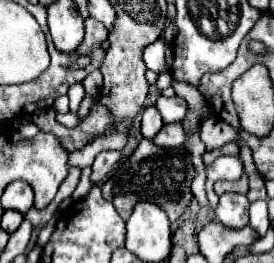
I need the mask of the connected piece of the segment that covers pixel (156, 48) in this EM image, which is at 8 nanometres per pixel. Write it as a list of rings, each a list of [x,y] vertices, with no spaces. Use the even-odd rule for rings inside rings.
[[[164,36],[162,38],[158,38],[156,42],[152,42],[146,50],[144,50],[144,62],[146,62],[146,66],[148,66],[148,70],[152,70],[152,72],[156,72],[156,74],[162,74],[162,72],[166,72],[168,70],[168,66],[166,66],[166,62],[164,62],[164,52],[166,52],[166,40],[164,40]]]

